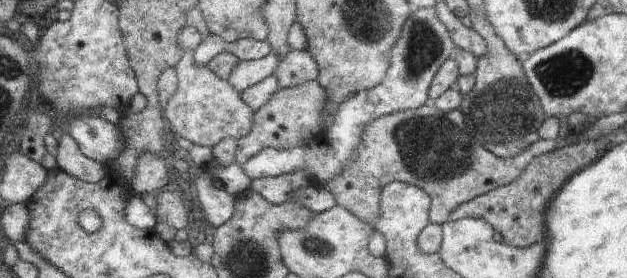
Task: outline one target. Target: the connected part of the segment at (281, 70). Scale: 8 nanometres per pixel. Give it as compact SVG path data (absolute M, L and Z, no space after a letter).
M290 49L279 58L273 76L277 81L278 90L290 89L317 81L319 67L307 51Z

